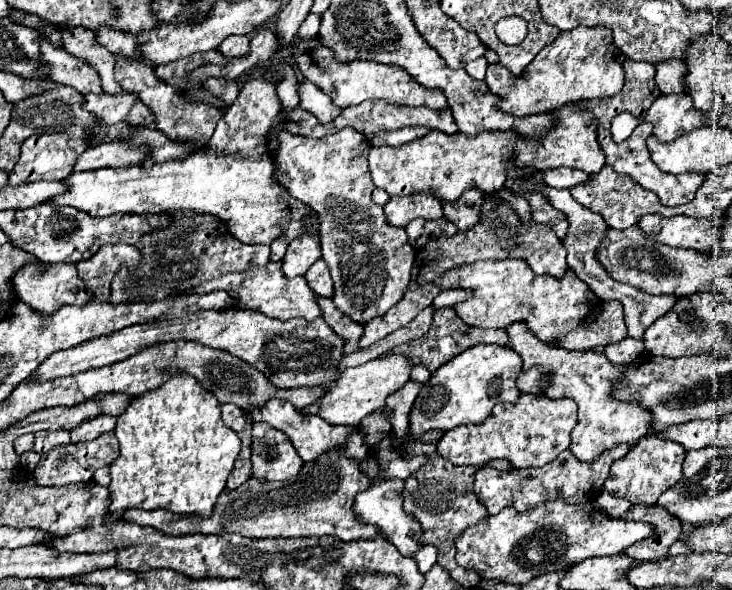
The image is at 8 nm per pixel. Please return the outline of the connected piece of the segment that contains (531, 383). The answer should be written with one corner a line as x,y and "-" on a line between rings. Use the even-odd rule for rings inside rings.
540,368
526,370
518,378
518,386
524,394
542,394
544,384
546,384
544,382
544,370
540,370

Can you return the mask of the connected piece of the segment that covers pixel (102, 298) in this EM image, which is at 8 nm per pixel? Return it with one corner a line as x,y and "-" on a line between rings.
106,244
90,260
78,262
78,276
92,292
92,302
108,302
108,288
112,276
120,266
136,268
140,264
140,250
126,244

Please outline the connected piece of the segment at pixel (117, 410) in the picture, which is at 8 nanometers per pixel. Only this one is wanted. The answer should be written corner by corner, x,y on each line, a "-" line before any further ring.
112,392
112,396
100,396
100,400
96,400
96,404
104,404
104,414
120,416
128,408
130,396
124,396
122,392

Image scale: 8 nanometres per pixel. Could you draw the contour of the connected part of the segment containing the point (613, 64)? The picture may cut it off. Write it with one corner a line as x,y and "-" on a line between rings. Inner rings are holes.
580,26
570,32
560,32
520,76
514,76
498,62
490,64
486,68
486,84
492,94
500,96
500,108
504,112
514,116
552,112
566,102
616,96
624,84
622,60
624,54
612,44
612,32
608,28

